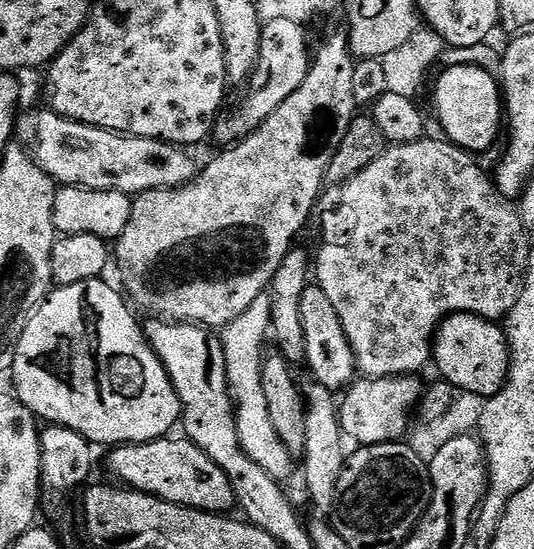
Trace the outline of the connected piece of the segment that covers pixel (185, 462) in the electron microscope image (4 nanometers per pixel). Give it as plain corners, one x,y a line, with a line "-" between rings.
162,438
142,444
119,444
109,456
109,472
122,485
150,492
172,504
225,514
234,507
233,487
225,471
189,439

